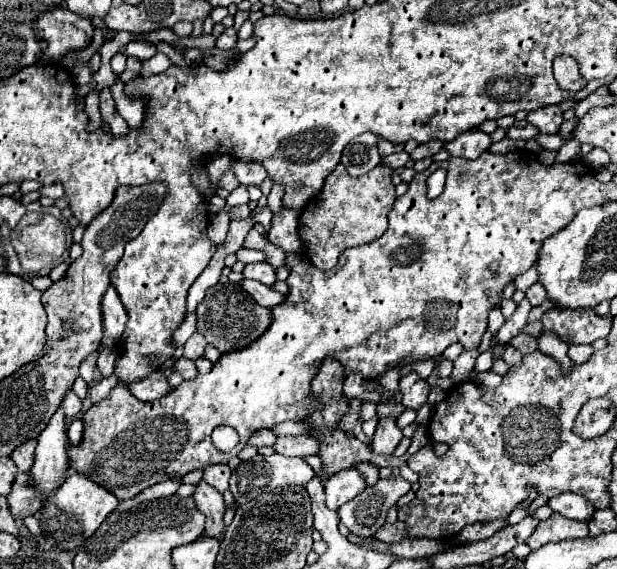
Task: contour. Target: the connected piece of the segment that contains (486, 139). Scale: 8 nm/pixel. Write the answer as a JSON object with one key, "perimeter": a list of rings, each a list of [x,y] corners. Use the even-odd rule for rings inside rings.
{"perimeter":[[[481,129],[475,131],[467,131],[463,135],[459,135],[455,141],[445,143],[443,149],[451,155],[451,157],[465,157],[465,159],[477,159],[483,151],[487,151],[491,147],[491,137],[487,133],[483,133]]]}

